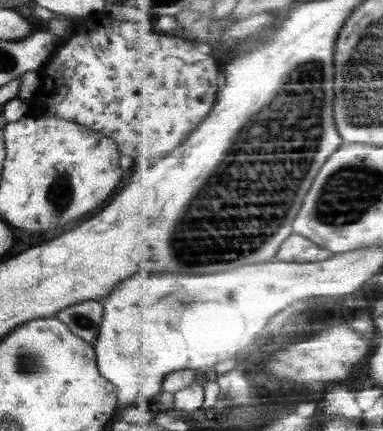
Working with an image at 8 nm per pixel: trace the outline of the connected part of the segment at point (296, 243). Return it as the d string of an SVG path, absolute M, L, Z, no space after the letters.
M295 233L280 249L278 260L295 263L317 263L324 260L324 252L328 254L331 251L322 245L318 246L317 242L312 242L309 237Z

